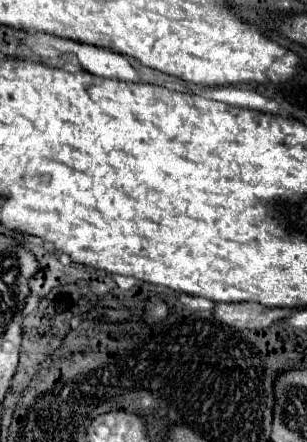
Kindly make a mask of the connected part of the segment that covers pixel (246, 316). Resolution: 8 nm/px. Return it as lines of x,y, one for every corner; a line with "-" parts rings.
215,303
213,317
237,329
265,329
291,313
291,309
261,307
257,303

